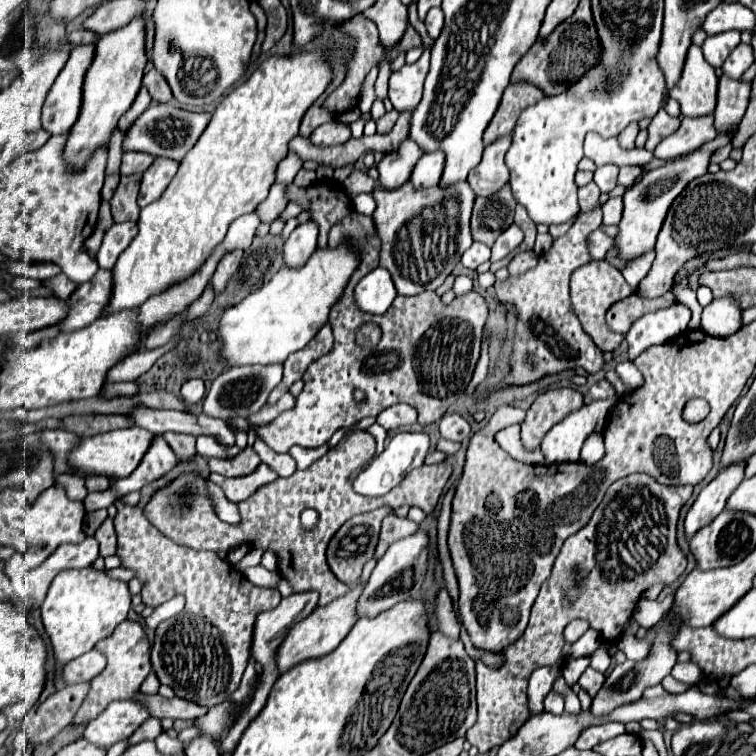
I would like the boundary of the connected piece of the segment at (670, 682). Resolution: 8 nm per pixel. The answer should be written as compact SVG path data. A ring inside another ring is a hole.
M667 675L665 679L663 679L663 683L661 683L663 687L665 687L665 691L669 691L669 693L685 693L687 689L691 689L689 685L685 685L685 683L679 683L679 681L675 681L671 675Z

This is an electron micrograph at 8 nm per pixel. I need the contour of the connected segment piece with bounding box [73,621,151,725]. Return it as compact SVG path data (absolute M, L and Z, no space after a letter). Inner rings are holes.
M123 621L121 625L115 627L115 631L107 637L101 639L95 645L97 651L101 651L107 657L107 667L101 675L97 675L91 681L91 689L87 699L83 701L81 709L77 711L73 725L87 725L89 721L93 721L111 701L119 701L119 699L133 699L141 687L141 683L145 681L145 677L151 671L151 661L149 661L149 641L145 639L143 627L135 621Z

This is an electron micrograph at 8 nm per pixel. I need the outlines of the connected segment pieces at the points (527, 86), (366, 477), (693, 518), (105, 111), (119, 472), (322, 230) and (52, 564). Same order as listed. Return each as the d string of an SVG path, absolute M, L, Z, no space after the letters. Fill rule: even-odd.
M525 81L511 83L503 95L503 103L499 105L499 111L495 113L495 119L489 123L489 127L483 135L485 145L493 143L495 139L499 139L503 135L509 135L513 131L521 111L535 105L543 97L545 97L545 93L531 83L525 83Z
M399 433L399 435L395 435L391 439L389 447L379 457L375 457L357 475L357 479L353 479L353 491L359 495L367 495L367 497L377 497L377 495L389 493L411 469L417 469L423 465L427 451L429 451L429 437L425 433Z
M745 461L733 463L725 469L721 469L719 475L701 489L699 497L695 499L695 503L689 509L687 519L685 519L687 537L693 537L699 527L711 523L711 519L715 519L725 509L729 495L735 491L735 487L743 479L743 471L745 471Z
M143 13L135 15L131 23L125 27L103 35L97 43L95 63L89 67L83 85L83 107L75 127L69 133L69 141L65 145L65 159L71 167L81 167L95 147L101 147L109 141L111 131L117 127L119 117L131 107L135 95L141 87L143 69L147 65L145 53L145 19Z
M131 427L131 429L117 429L117 431L109 431L103 435L95 435L95 437L85 437L81 441L79 447L75 447L71 451L69 463L87 475L111 475L111 477L127 477L131 475L137 465L141 463L143 455L147 453L147 449L151 447L151 441L155 439L153 433L141 429L141 427Z
M323 183L311 185L307 189L289 185L287 193L289 199L301 203L311 213L311 219L319 225L319 247L327 245L327 231L331 229L331 225L339 223L343 215L351 211L349 197L337 187L329 187Z
M87 537L77 545L73 543L59 545L59 549L41 567L35 569L35 585L33 581L29 583L29 597L33 597L35 607L41 605L51 581L59 571L89 567L97 557L99 557L99 543L95 537Z

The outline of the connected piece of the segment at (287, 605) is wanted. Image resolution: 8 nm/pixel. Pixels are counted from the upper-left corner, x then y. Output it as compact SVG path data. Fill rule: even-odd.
M317 591L291 593L289 597L281 599L281 603L279 603L275 609L271 609L271 611L263 611L263 613L257 617L257 621L255 621L255 635L253 635L253 647L251 647L251 649L253 649L253 657L255 657L255 661L263 667L263 675L261 675L261 681L259 681L261 685L257 687L251 705L245 709L245 713L239 717L234 726L222 739L221 750L223 752L232 753L234 751L244 730L248 727L249 723L251 723L251 719L255 719L255 717L261 713L261 709L265 707L267 697L269 697L269 691L271 691L275 679L279 677L279 673L277 673L277 663L275 663L277 649L281 647L281 643L283 643L283 639L287 637L289 629L291 629L297 621L301 621L303 617L307 617L307 615L317 607L317 603L319 603L319 593L317 593Z

